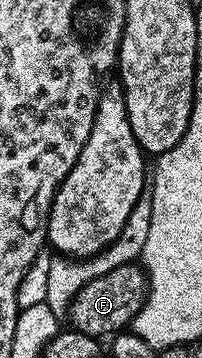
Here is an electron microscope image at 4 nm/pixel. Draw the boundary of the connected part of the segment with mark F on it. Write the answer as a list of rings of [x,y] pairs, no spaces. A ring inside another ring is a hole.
[[[139,264],[114,267],[98,279],[90,279],[77,294],[67,309],[66,317],[72,321],[71,328],[97,339],[119,334],[131,326],[133,319],[142,311],[142,303],[148,298],[148,275]]]

